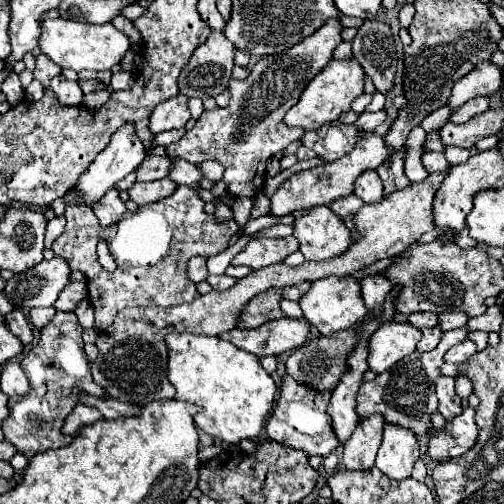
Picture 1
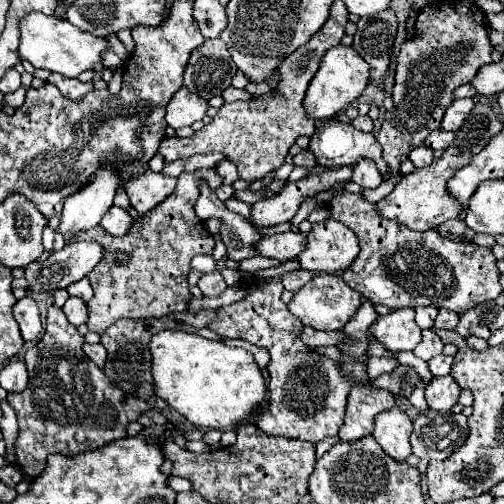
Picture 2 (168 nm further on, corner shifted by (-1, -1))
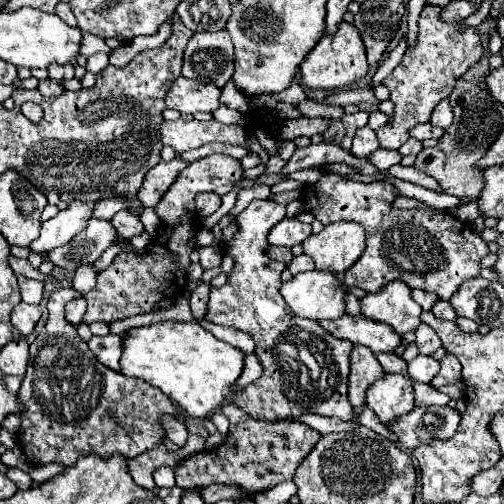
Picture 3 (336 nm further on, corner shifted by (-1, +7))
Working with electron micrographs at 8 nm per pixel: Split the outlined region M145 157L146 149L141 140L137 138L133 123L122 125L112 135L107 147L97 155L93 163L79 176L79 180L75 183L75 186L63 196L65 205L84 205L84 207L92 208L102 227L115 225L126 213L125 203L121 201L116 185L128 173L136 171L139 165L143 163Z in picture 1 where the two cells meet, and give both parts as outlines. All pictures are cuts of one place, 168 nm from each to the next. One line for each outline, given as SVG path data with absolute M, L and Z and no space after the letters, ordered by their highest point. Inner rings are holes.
M133 123L122 125L112 135L107 147L97 155L93 163L79 176L79 180L75 183L75 186L63 196L65 205L84 205L84 207L92 208L97 203L97 200L107 194L107 191L116 188L118 181L125 178L131 171L136 171L139 165L143 163L145 157L146 149L141 140L137 138Z
M117 188L110 189L106 195L97 200L92 211L95 212L102 227L115 225L126 213L125 203L121 201Z

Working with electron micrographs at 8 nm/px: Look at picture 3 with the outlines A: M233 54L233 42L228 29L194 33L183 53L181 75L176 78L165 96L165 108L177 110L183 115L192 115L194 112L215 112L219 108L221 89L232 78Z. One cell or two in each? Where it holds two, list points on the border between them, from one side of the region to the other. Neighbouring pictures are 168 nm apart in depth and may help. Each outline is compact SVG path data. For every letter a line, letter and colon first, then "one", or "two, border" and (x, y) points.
A: two, border (181, 75), (198, 79), (204, 83), (214, 83), (220, 89)

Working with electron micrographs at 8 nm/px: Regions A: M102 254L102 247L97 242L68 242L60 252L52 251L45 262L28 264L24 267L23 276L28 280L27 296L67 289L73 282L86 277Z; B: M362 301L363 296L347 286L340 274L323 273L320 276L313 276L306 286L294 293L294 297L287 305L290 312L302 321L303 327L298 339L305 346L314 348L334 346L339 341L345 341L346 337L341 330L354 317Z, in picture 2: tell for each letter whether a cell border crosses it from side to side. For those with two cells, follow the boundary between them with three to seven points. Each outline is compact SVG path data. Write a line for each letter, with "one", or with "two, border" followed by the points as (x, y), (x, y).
A: one
B: two, border (303, 326), (309, 325), (316, 329), (340, 331)

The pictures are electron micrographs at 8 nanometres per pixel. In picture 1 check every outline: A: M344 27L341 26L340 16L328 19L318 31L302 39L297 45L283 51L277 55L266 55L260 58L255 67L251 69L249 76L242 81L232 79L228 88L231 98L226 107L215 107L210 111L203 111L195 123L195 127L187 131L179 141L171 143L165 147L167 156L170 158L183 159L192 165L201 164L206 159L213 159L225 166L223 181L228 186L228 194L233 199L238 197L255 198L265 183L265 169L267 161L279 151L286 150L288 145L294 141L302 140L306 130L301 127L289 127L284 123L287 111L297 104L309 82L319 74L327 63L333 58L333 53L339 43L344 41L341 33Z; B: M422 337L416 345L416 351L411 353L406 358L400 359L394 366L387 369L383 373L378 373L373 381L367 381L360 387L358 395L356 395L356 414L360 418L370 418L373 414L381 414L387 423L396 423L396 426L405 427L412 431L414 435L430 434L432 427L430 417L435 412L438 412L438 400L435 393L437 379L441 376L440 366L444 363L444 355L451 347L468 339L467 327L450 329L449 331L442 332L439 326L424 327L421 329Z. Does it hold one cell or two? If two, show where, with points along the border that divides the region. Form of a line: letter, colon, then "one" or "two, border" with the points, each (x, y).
A: one
B: two, border (442, 332), (438, 343), (432, 349), (416, 351)

